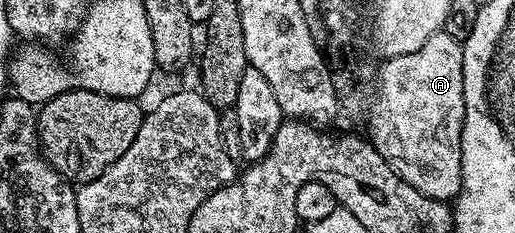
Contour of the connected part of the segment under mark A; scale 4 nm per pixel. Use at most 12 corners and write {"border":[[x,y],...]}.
{"border":[[462,44],[378,70],[367,139],[432,199],[461,191]]}

